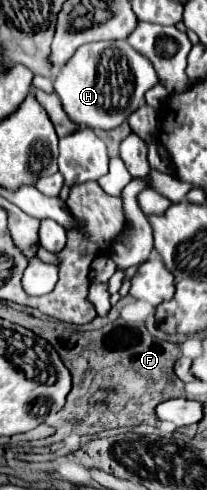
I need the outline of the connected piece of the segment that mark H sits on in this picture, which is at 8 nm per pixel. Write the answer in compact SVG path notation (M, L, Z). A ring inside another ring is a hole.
M125 39L97 41L81 45L61 67L55 79L55 93L59 95L67 115L77 125L91 129L115 129L143 103L145 91L157 83L157 71L149 65L149 59L145 59L139 51L133 51Z

